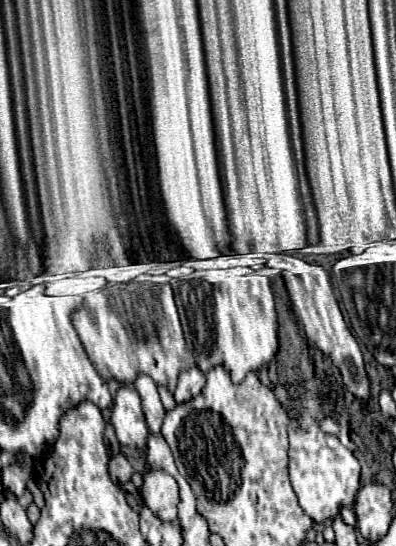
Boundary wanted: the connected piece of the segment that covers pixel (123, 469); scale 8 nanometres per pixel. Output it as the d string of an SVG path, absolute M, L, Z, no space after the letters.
M117 454L111 458L109 462L109 472L111 472L111 478L117 482L117 484L125 484L131 480L135 468L131 466L131 462L123 456L123 454Z

